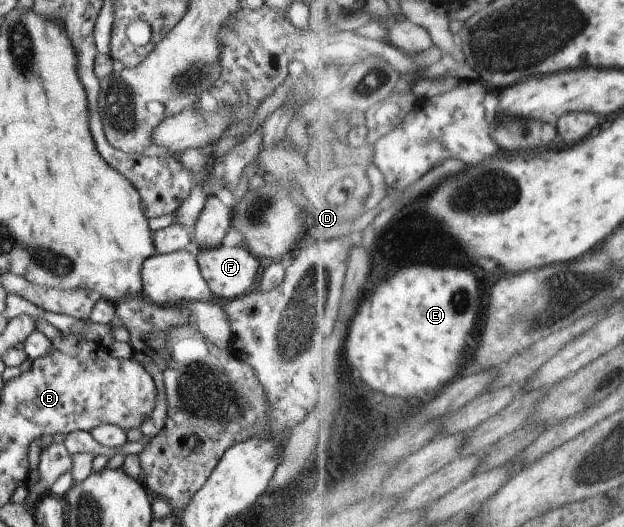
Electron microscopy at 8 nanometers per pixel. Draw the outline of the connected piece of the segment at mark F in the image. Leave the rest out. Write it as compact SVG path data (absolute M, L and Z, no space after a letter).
M223 244L213 248L201 247L194 255L201 278L211 295L221 301L227 301L251 292L256 288L258 273L262 263L250 252L247 252L243 245L227 247Z

